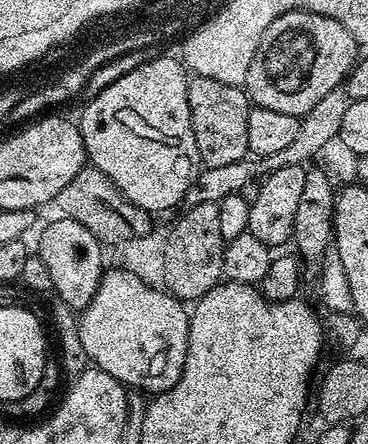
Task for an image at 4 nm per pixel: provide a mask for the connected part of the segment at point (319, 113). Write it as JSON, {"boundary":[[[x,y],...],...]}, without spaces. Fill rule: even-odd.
{"boundary":[[[338,86],[333,88],[332,91],[328,91],[327,95],[324,95],[320,102],[316,103],[316,106],[312,107],[312,110],[300,119],[300,131],[297,132],[296,138],[284,151],[262,158],[247,157],[236,163],[228,163],[225,167],[203,168],[192,187],[185,193],[183,204],[190,208],[198,206],[200,203],[219,202],[226,198],[227,195],[239,192],[246,185],[253,184],[256,180],[265,177],[272,171],[279,170],[280,167],[307,164],[308,162],[306,161],[320,152],[330,141],[335,142],[337,140],[341,120],[344,119],[344,113],[349,102],[345,88]]]}

